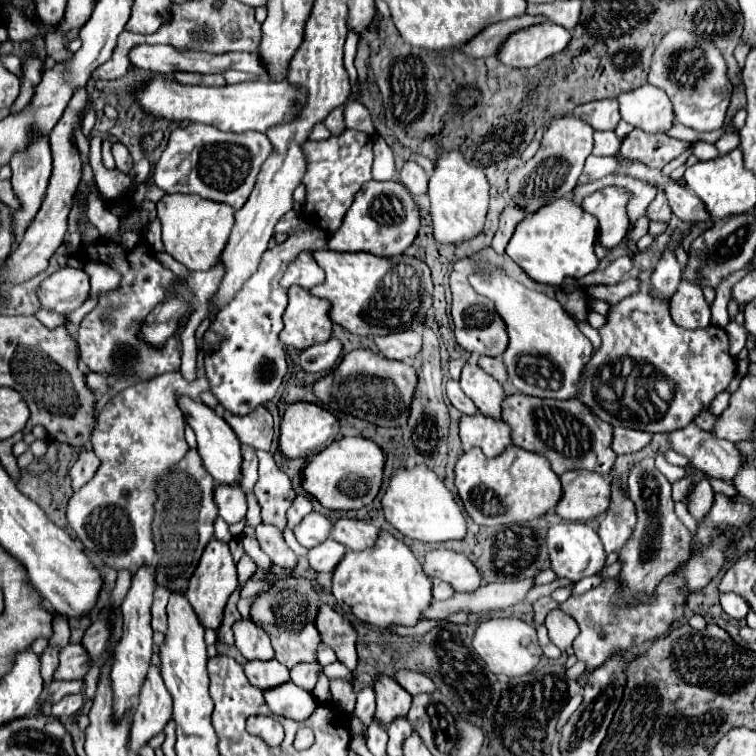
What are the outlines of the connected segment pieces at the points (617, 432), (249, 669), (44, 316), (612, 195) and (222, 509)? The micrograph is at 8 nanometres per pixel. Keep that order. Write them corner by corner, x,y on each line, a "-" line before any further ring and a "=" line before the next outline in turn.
613,427
613,451
617,455
625,453
637,453
651,441
651,435
637,429
625,429
625,427
=
277,659
247,661
245,673
247,673
247,679
261,691
289,681
289,669
285,665
281,665
=
41,309
41,311
37,313
37,319
39,319
47,329
55,329
55,327
67,325
67,317
65,317
65,315
59,315
59,313
47,311
47,309
=
605,187
583,199
583,211
591,213
599,221
599,241
603,247
617,247
629,231
627,215
629,193
623,187
=
217,485
213,499
217,503
219,517
223,517
229,525
241,521
247,513
247,499
239,485

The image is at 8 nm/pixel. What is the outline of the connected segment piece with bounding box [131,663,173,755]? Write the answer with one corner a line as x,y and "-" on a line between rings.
151,663
145,683
141,687
139,705
133,713
131,725
131,753
139,755
139,749
147,745
147,741
163,731
167,721
173,715
173,703
169,699
169,691
161,679
159,667

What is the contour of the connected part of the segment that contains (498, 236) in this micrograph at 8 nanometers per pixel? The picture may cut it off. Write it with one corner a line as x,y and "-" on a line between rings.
509,205
501,213
501,225
499,225
499,229
495,233
495,239
493,239
493,245
491,245
497,253
505,253
505,247
507,247
513,231
515,231
515,227
521,219
525,219
525,211
517,209
517,205

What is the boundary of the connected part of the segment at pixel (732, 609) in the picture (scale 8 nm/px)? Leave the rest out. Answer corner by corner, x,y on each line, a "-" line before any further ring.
721,593
721,607
733,619
745,619
745,615
749,611
749,605
737,593

